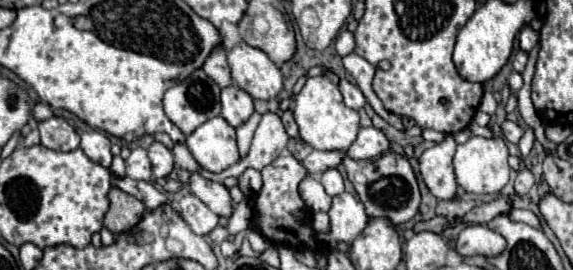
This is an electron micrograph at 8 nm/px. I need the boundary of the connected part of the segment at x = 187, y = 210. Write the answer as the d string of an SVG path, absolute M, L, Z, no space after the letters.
M186 194L178 202L178 210L180 210L182 218L186 220L186 224L198 236L206 236L206 234L210 234L210 230L214 230L218 226L218 216L202 200L198 200L194 194Z

